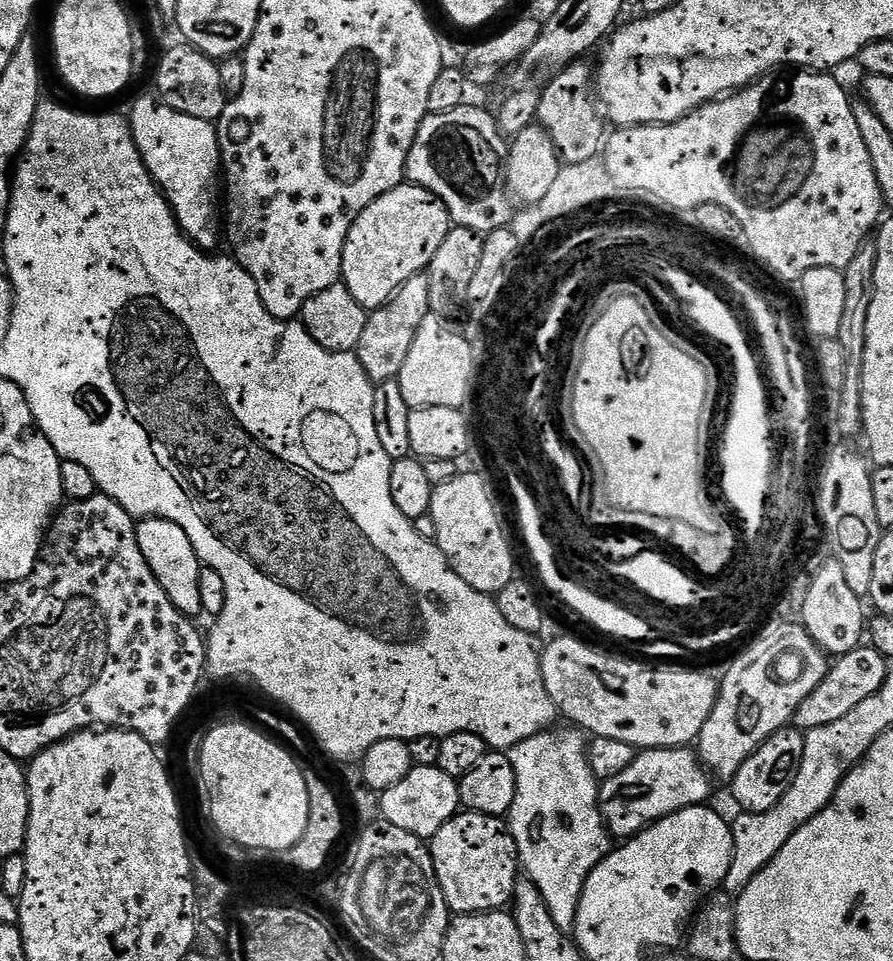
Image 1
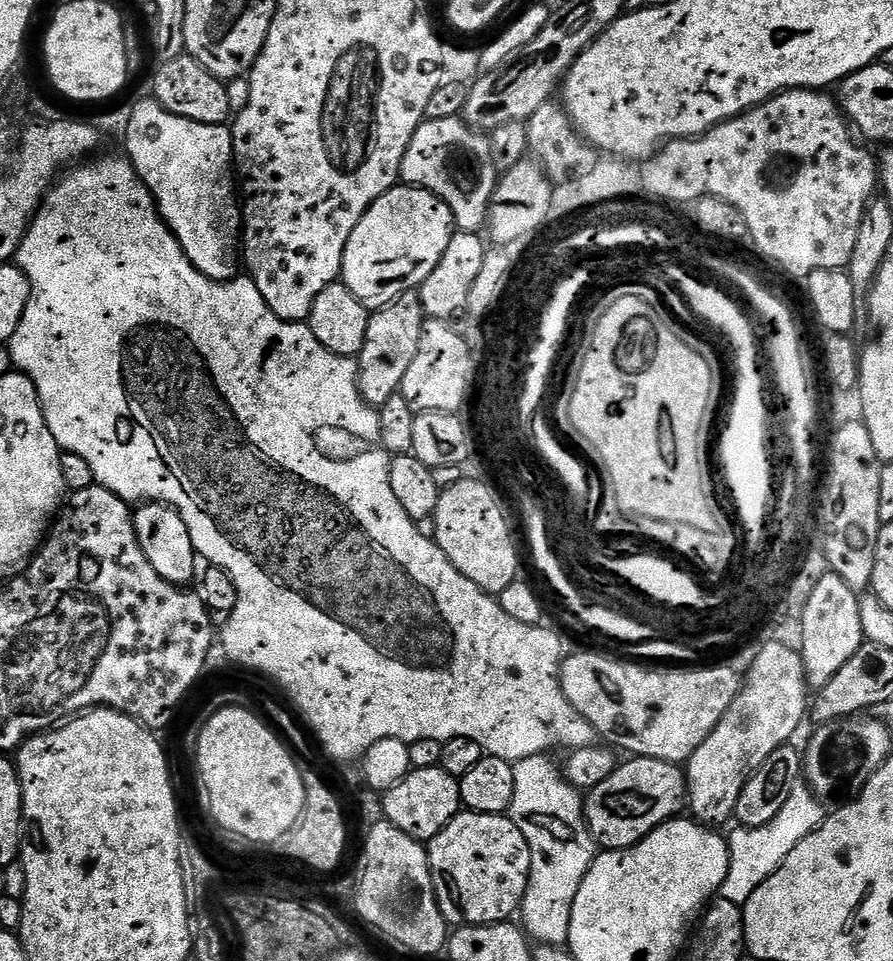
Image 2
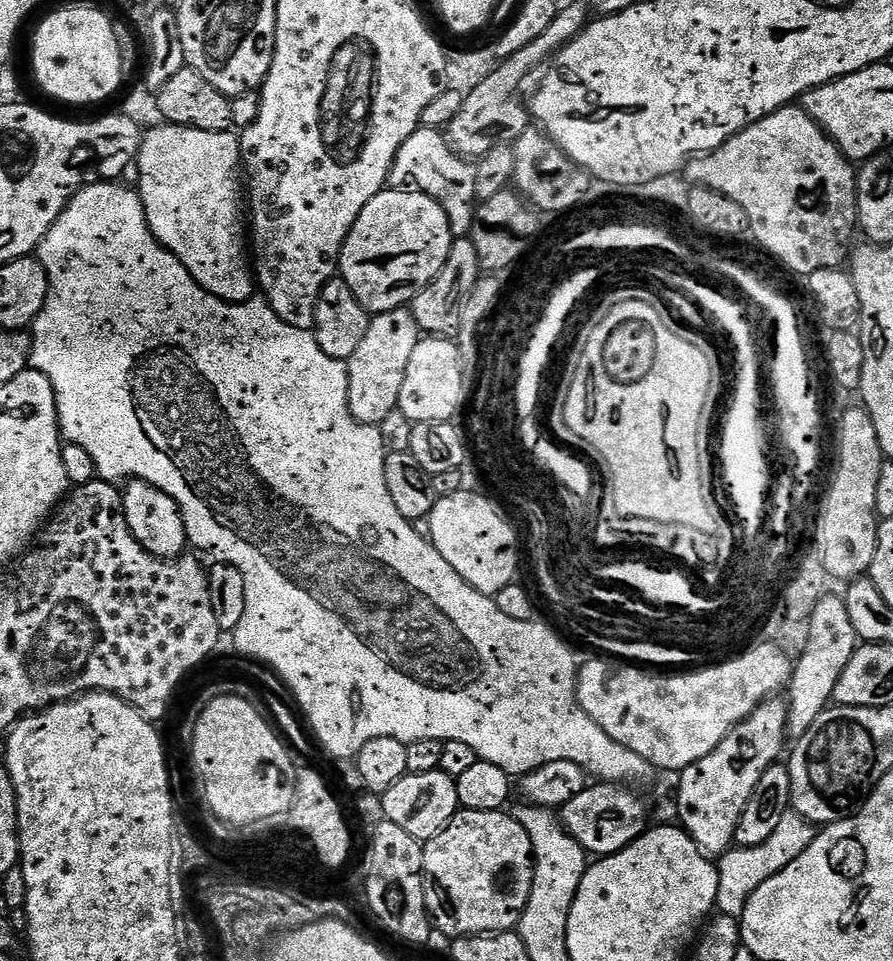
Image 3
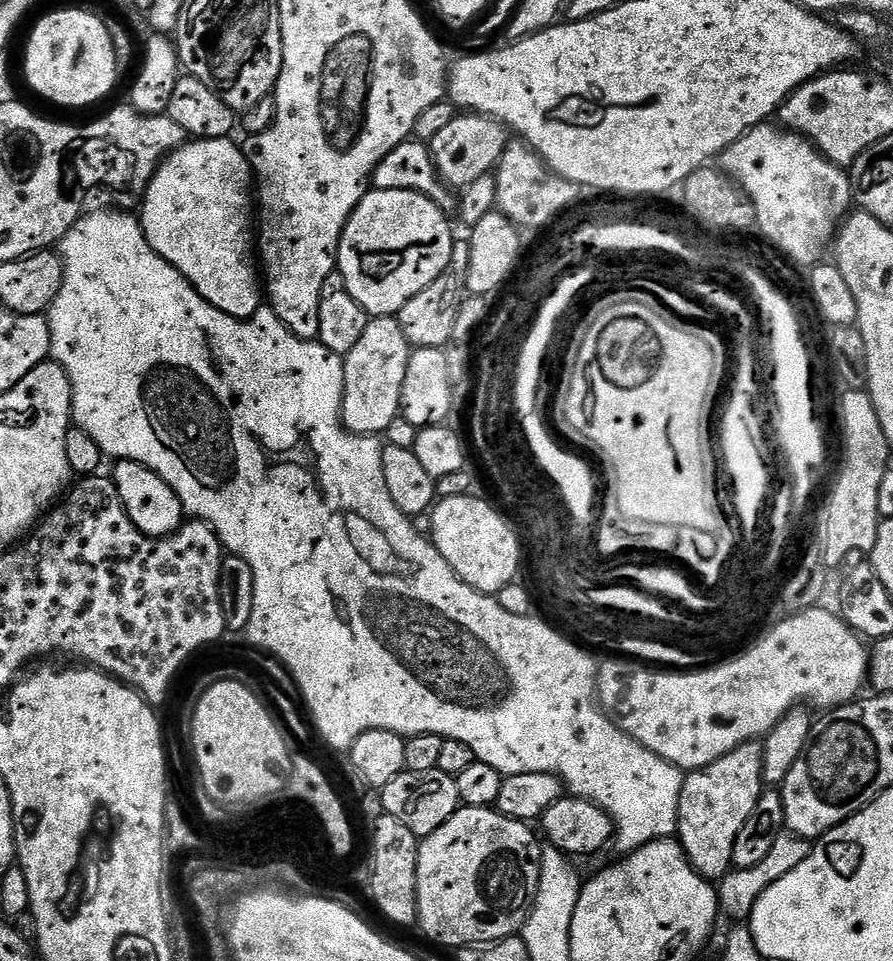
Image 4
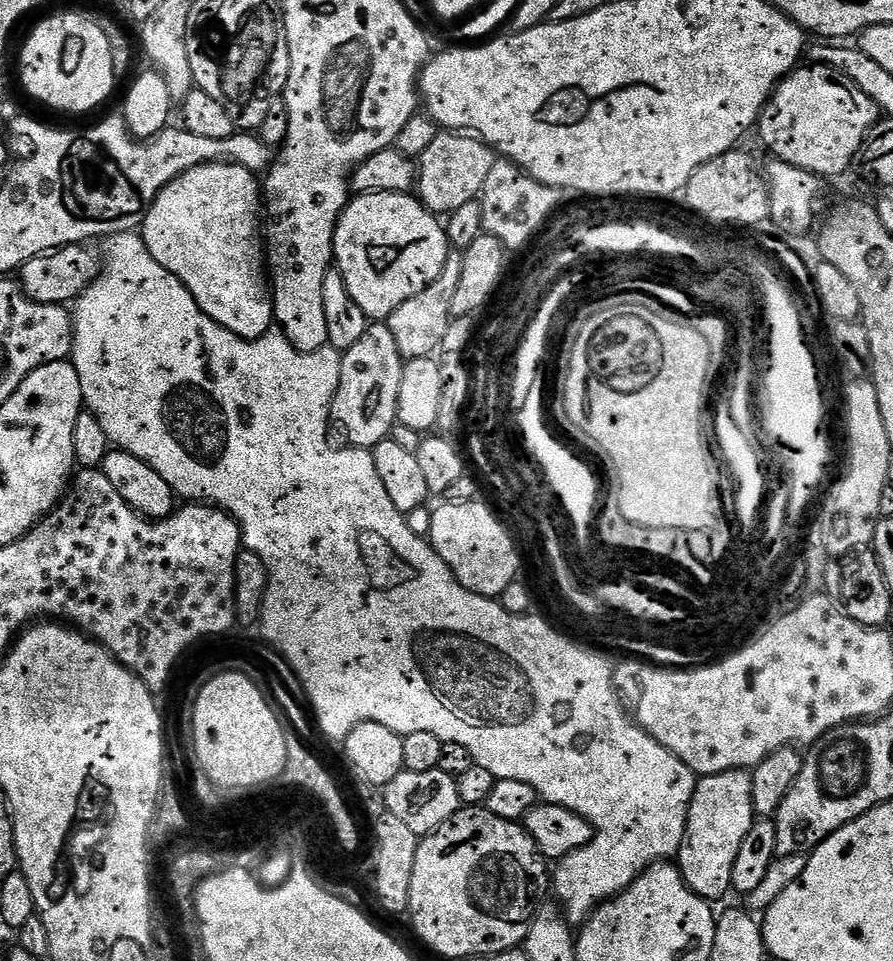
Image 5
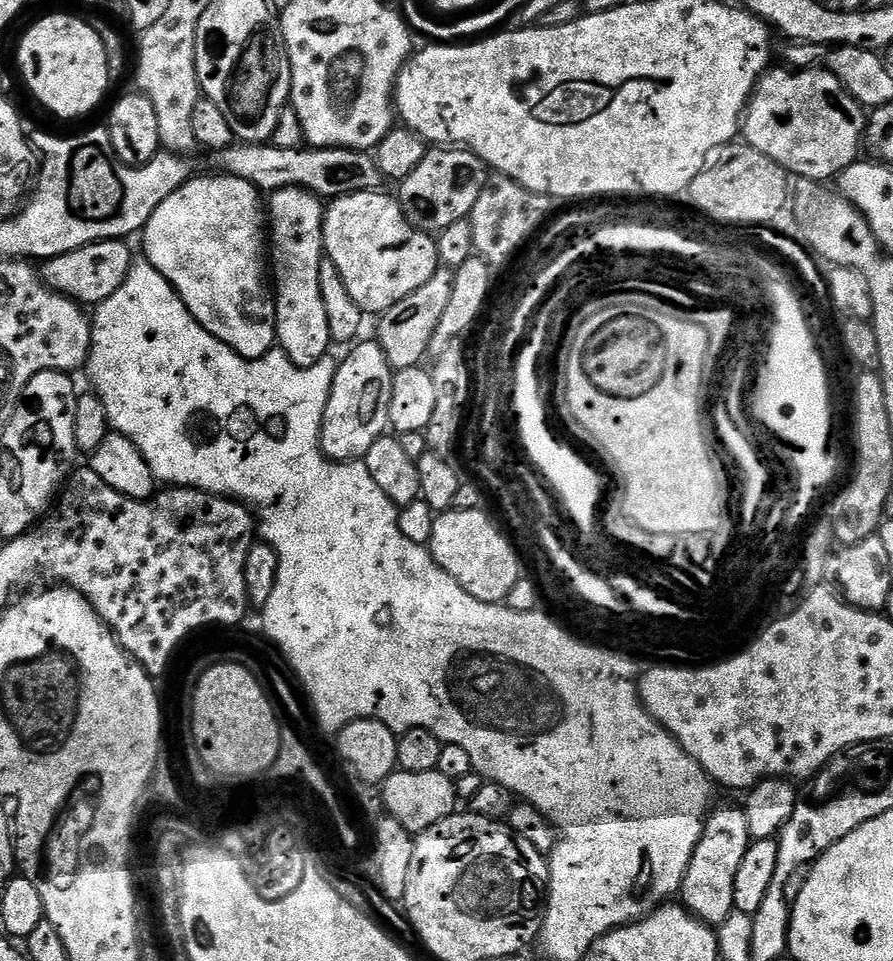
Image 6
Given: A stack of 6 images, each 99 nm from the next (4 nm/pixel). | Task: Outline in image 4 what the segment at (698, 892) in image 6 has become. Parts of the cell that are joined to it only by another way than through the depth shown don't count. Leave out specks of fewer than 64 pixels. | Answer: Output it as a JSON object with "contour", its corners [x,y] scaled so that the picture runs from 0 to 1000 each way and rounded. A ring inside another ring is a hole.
{"contour":[[[839,772],[817,780],[817,785],[795,797],[767,806],[757,865],[775,904],[788,916],[805,918],[821,906],[822,876],[826,876],[835,851],[844,847],[844,839],[858,820],[853,805],[854,784],[854,773]]]}

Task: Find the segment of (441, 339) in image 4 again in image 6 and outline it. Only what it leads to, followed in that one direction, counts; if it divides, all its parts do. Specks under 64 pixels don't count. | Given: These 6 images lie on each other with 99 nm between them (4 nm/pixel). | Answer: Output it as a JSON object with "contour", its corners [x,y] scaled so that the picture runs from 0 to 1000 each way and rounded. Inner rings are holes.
{"contour":[[[489,278],[488,284],[477,293],[477,298],[468,298],[450,314],[441,314],[437,323],[424,326],[426,338],[419,345],[419,353],[428,360],[432,373],[440,385],[445,383],[464,383],[471,378],[475,369],[480,369],[486,352],[486,343],[490,343],[490,335],[495,335],[495,326],[504,315],[506,305],[507,280]]]}

